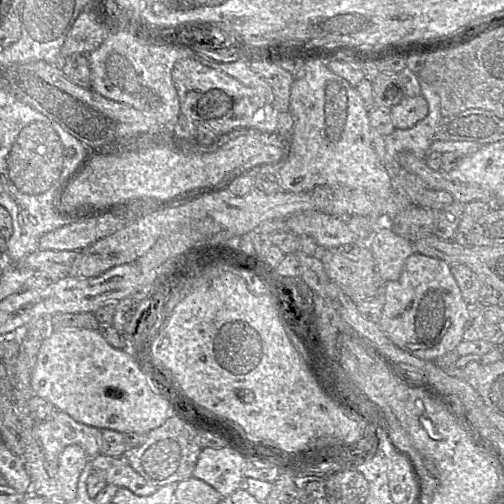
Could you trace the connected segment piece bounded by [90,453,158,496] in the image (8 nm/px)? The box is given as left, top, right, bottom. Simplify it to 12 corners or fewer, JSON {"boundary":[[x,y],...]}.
{"boundary":[[122,456],[90,458],[92,473],[138,496],[158,489]]}

